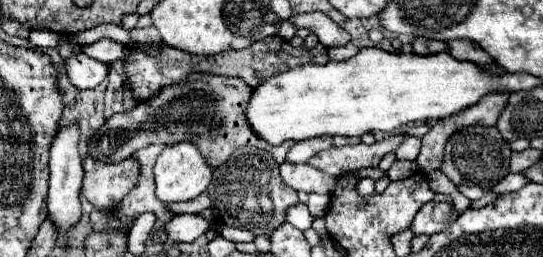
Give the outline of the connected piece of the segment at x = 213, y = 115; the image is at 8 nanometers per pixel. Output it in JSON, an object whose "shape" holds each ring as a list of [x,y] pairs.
{"shape":[[[191,74],[183,84],[167,86],[159,90],[153,100],[139,102],[127,114],[111,116],[103,128],[99,128],[87,140],[87,152],[101,162],[121,162],[129,158],[135,150],[149,144],[177,144],[181,140],[191,140],[207,160],[211,168],[219,168],[229,160],[229,156],[241,146],[255,146],[267,150],[277,164],[285,162],[287,150],[293,144],[271,146],[257,140],[257,136],[247,128],[243,120],[243,104],[247,104],[247,96],[251,96],[251,88],[245,80],[225,78],[215,74]]]}

